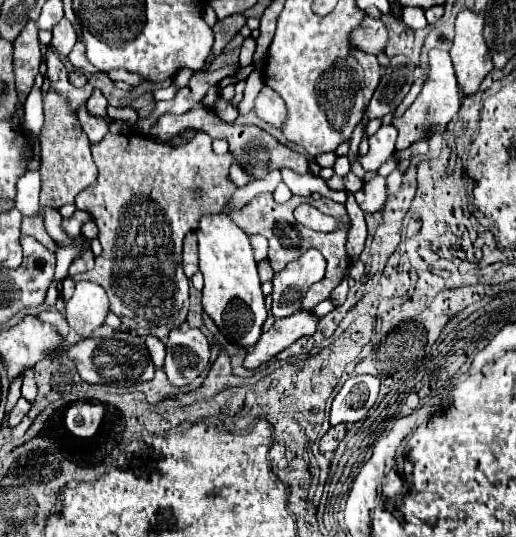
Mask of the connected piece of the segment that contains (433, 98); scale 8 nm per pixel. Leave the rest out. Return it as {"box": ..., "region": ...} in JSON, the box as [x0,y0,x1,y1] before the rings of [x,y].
{"box":[391,50,463,152],"region":[[[431,50],[429,52],[429,78],[427,78],[421,94],[407,108],[407,112],[403,116],[393,118],[393,122],[391,122],[399,130],[397,150],[401,152],[401,150],[409,148],[411,144],[415,144],[419,140],[425,140],[425,138],[433,136],[435,132],[441,130],[441,126],[447,126],[453,120],[453,116],[457,114],[457,110],[459,110],[461,98],[463,98],[463,94],[459,92],[449,52],[445,52],[445,50]]]}

